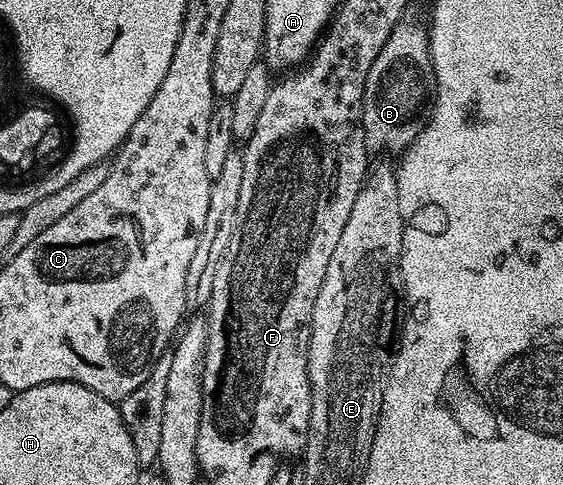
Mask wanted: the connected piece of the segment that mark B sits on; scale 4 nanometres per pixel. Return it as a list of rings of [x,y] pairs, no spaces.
[[[404,20],[393,28],[385,48],[369,68],[363,93],[363,138],[368,151],[392,150],[402,155],[413,144],[431,116],[435,100],[435,73],[429,48],[429,30],[419,22]]]

